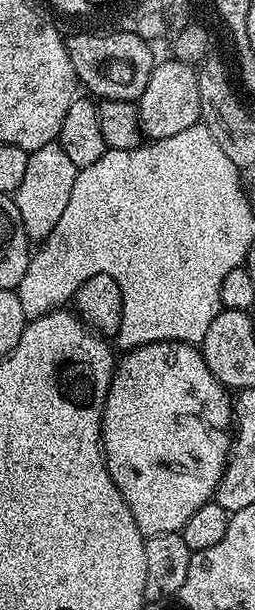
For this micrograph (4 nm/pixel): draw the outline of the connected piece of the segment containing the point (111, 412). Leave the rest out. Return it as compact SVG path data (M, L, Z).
M149 343L139 347L131 347L126 356L117 360L114 369L114 380L106 394L106 404L102 410L102 452L106 455L106 468L124 501L130 506L132 517L142 531L143 536L159 535L165 531L181 532L184 521L200 509L200 505L211 502L214 490L218 488L220 477L226 468L226 459L230 456L232 442L232 420L236 414L232 406L232 395L221 381L208 369L201 350L193 343Z

